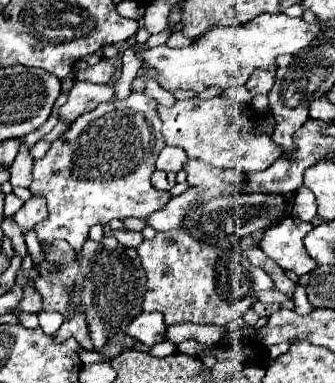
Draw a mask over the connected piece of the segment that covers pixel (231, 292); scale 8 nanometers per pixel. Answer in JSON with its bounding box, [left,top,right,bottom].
[138,227,274,325]

